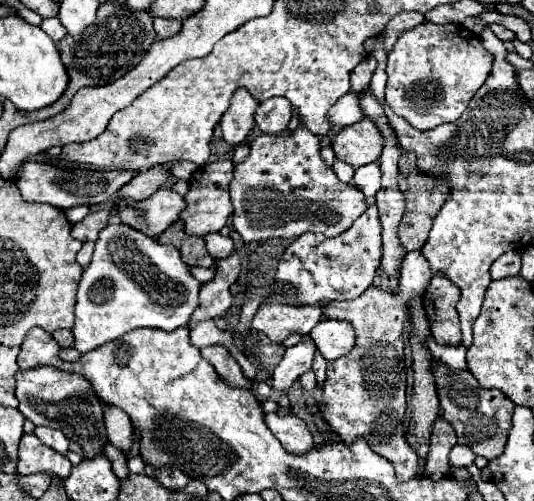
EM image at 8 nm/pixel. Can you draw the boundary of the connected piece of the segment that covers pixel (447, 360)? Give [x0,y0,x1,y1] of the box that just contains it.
[428,338,468,370]

